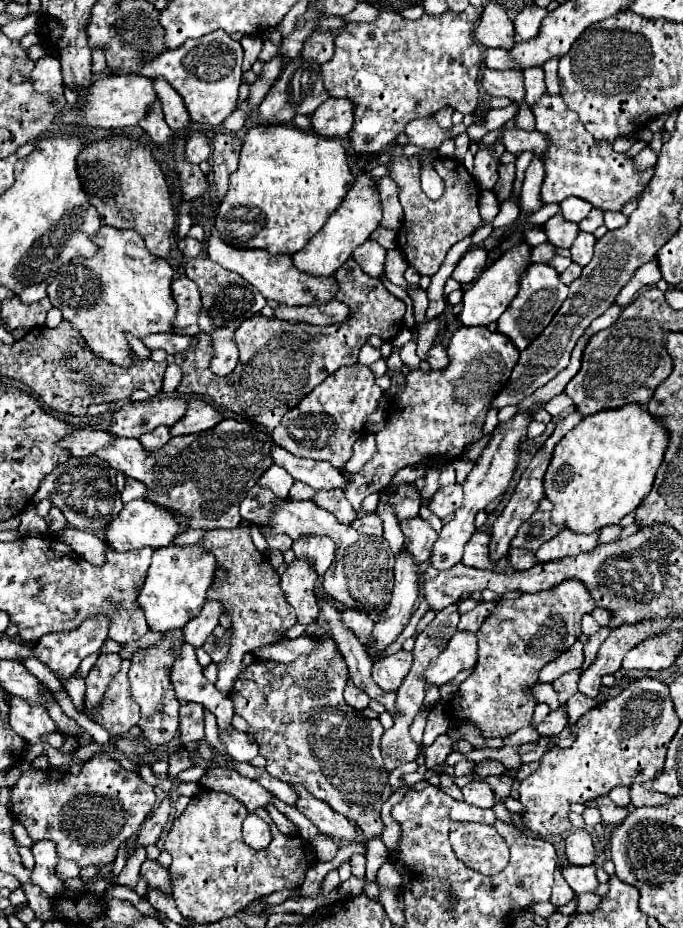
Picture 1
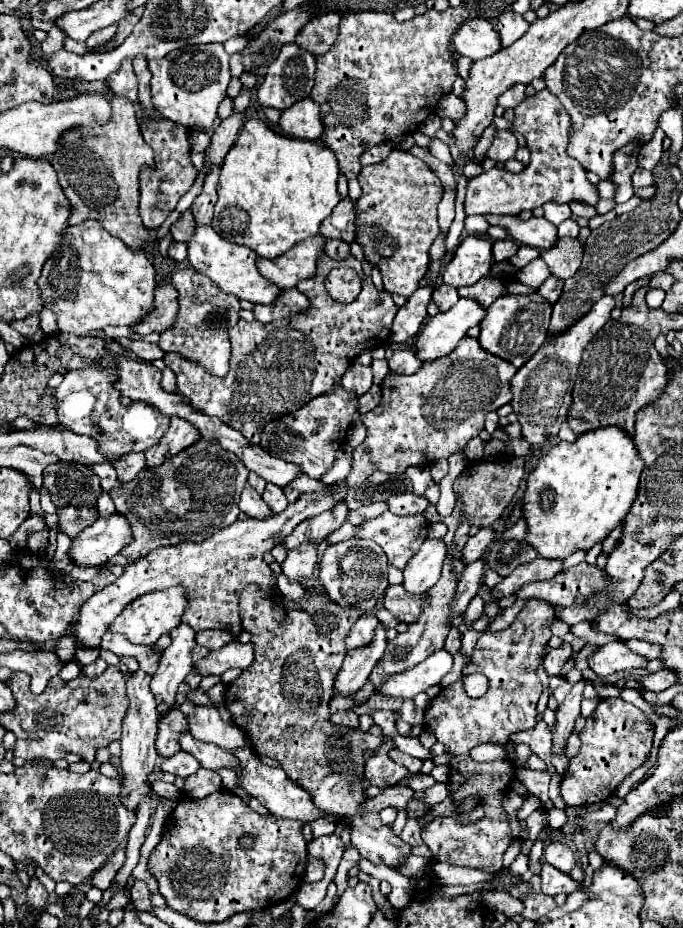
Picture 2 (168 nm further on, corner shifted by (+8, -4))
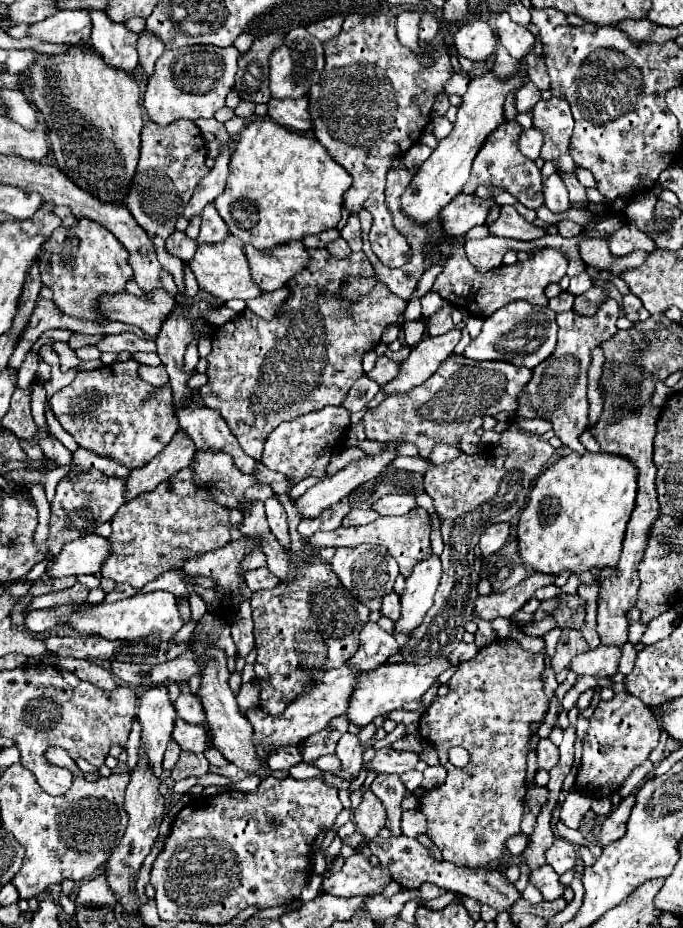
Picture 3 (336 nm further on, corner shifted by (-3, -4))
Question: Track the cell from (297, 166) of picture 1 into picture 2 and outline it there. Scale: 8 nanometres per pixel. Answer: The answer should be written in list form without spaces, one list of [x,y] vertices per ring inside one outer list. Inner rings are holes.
[[[250,118],[242,124],[232,150],[226,154],[218,178],[218,202],[214,208],[212,228],[228,242],[248,246],[262,258],[276,258],[288,252],[304,238],[316,236],[320,224],[340,202],[338,162],[330,148],[320,142],[288,138],[274,132],[264,120]]]

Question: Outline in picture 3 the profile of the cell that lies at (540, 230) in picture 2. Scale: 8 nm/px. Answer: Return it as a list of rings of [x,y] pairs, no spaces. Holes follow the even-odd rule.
[[[503,206],[501,216],[489,226],[493,236],[501,238],[515,238],[515,240],[537,240],[547,236],[547,228],[535,226],[527,222],[513,206]]]

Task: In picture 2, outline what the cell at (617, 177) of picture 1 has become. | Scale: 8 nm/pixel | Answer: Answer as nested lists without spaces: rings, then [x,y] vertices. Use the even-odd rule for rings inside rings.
[[[540,90],[534,96],[526,98],[522,104],[516,106],[514,130],[526,138],[530,146],[530,166],[522,174],[510,174],[506,170],[492,168],[466,184],[466,198],[464,198],[464,212],[466,216],[472,214],[520,214],[522,210],[534,210],[544,206],[546,202],[562,202],[568,204],[572,200],[596,204],[598,192],[596,186],[586,180],[584,168],[566,154],[568,144],[568,128],[570,116],[566,114],[560,100],[548,90]]]

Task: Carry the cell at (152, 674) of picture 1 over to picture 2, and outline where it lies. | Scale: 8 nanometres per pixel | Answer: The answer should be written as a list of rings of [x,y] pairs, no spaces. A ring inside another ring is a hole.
[[[138,670],[128,680],[128,698],[130,708],[126,712],[124,724],[122,724],[122,754],[120,754],[120,770],[122,770],[122,788],[120,788],[120,802],[132,812],[136,812],[142,804],[144,796],[150,796],[150,782],[148,776],[152,774],[156,766],[156,748],[154,740],[158,734],[158,712],[156,712],[156,700],[150,692],[150,674]]]

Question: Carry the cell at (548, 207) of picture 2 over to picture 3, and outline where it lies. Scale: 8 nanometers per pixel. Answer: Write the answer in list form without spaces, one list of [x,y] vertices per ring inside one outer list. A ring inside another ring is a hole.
[[[551,174],[543,182],[543,196],[545,196],[545,206],[553,214],[563,214],[571,208],[571,202],[567,198],[567,188],[563,186],[563,180],[559,174]]]

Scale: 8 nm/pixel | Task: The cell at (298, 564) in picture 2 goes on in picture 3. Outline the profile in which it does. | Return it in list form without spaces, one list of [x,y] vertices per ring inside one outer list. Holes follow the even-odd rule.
[[[415,508],[405,516],[379,516],[375,522],[369,522],[365,526],[341,526],[331,532],[315,532],[307,544],[311,550],[319,548],[341,548],[341,546],[355,546],[355,544],[377,544],[385,546],[389,554],[397,560],[401,574],[407,578],[417,562],[423,558],[431,556],[431,542],[429,542],[429,532],[431,532],[431,516],[423,508]]]

